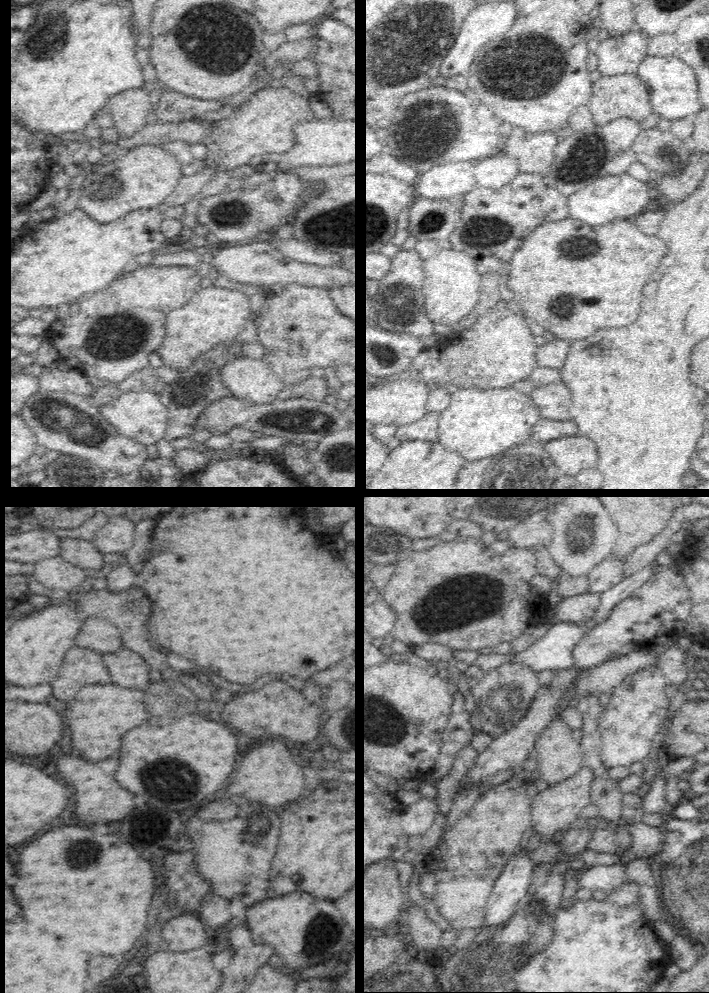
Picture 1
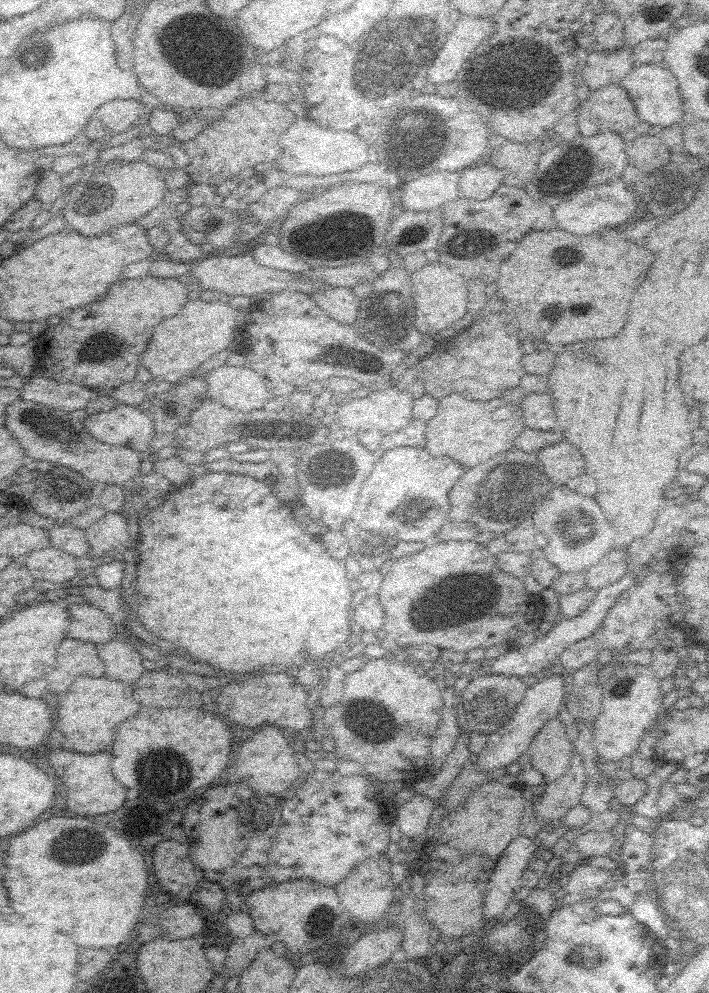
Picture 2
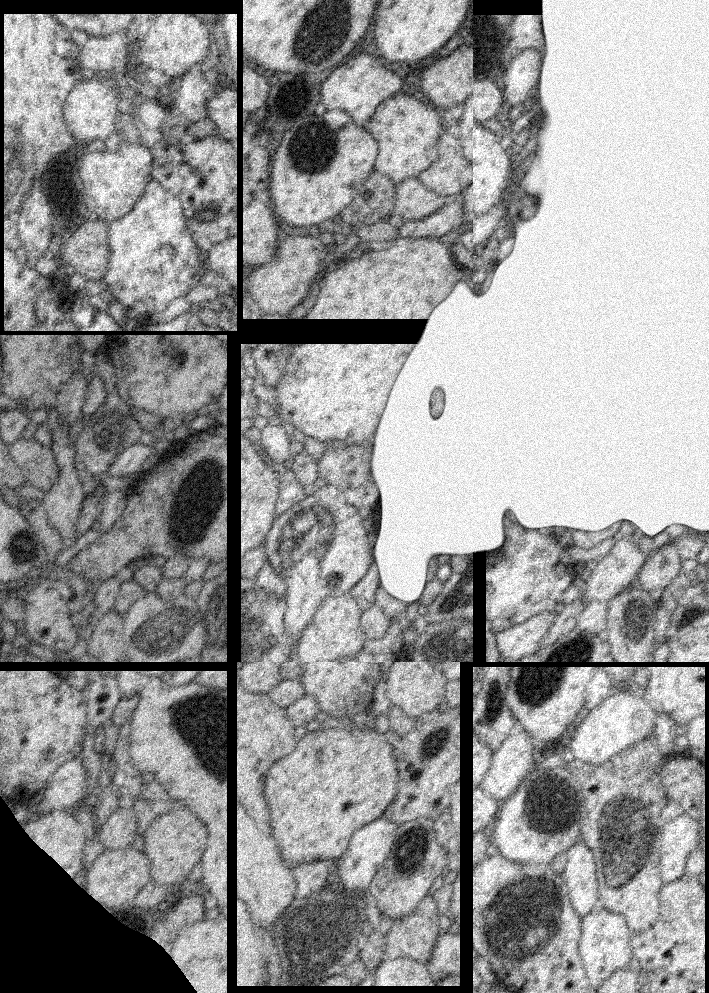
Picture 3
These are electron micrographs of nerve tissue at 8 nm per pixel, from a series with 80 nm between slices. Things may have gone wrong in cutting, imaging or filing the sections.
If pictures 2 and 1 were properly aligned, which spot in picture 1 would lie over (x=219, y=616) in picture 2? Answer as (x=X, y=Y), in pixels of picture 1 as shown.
(x=224, y=626)

